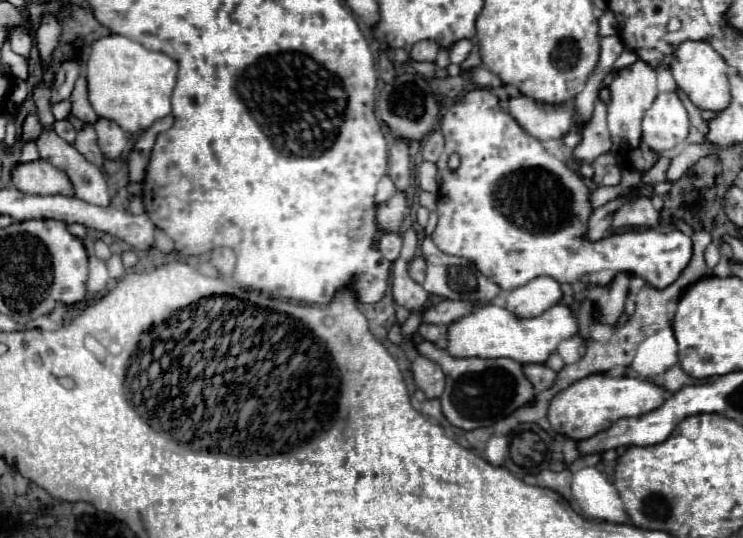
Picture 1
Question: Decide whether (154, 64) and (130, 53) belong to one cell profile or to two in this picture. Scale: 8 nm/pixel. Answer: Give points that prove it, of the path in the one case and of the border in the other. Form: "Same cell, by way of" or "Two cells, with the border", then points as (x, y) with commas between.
Same cell, by way of (142, 55)

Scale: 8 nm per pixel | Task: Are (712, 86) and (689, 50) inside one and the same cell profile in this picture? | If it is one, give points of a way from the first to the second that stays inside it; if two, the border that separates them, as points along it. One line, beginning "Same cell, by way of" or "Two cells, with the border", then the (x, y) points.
Same cell, by way of (711, 86), (697, 46)

